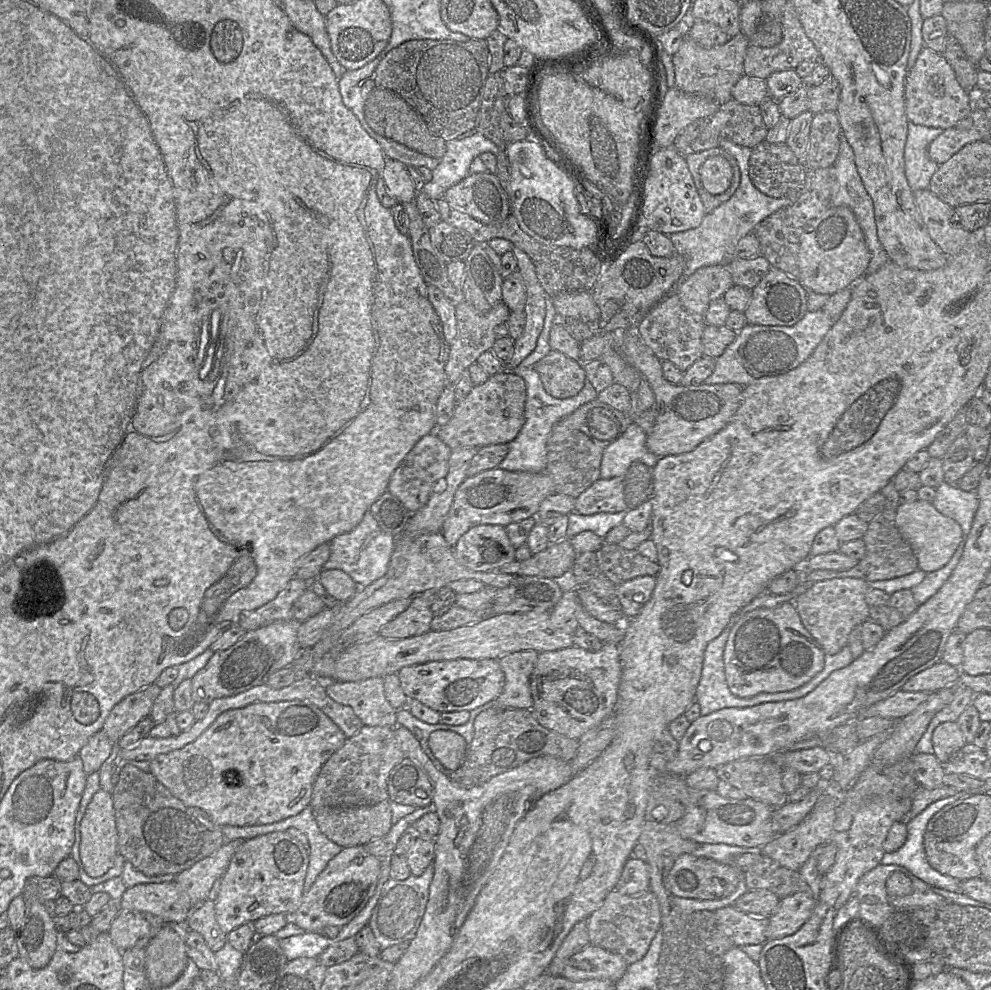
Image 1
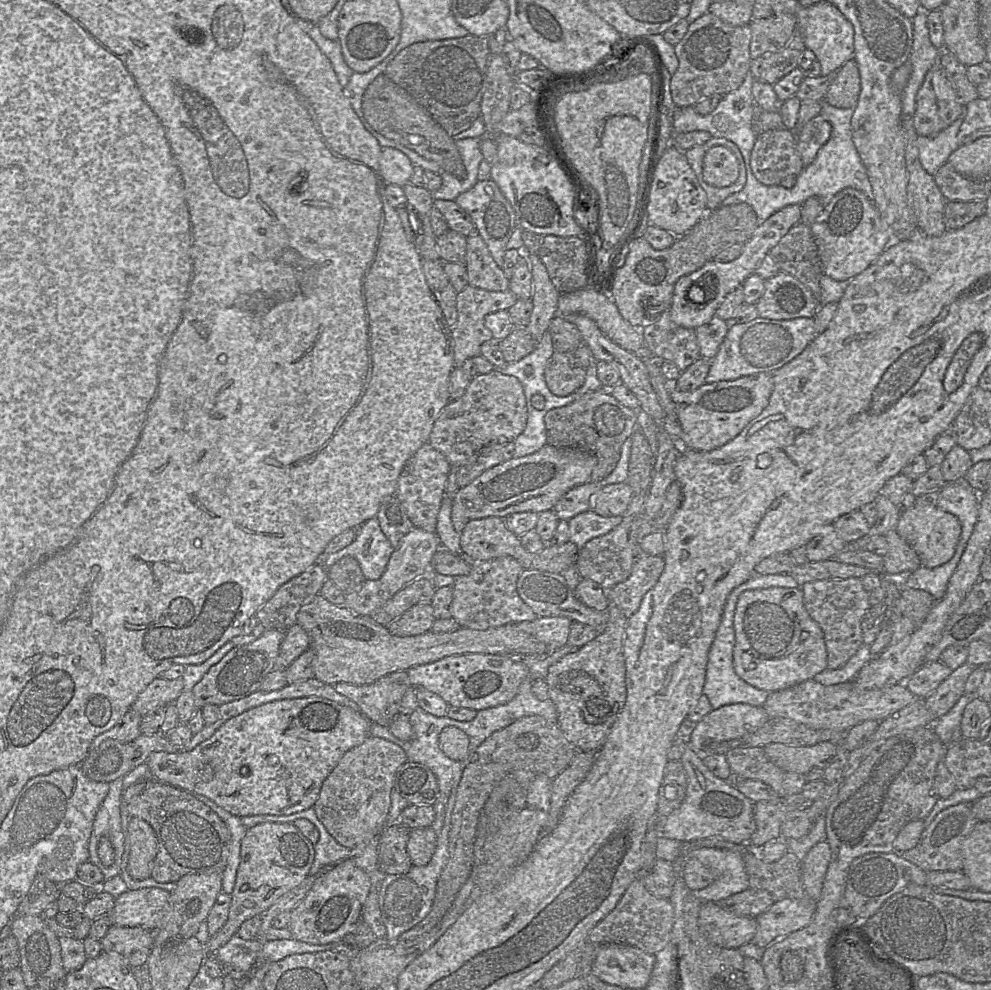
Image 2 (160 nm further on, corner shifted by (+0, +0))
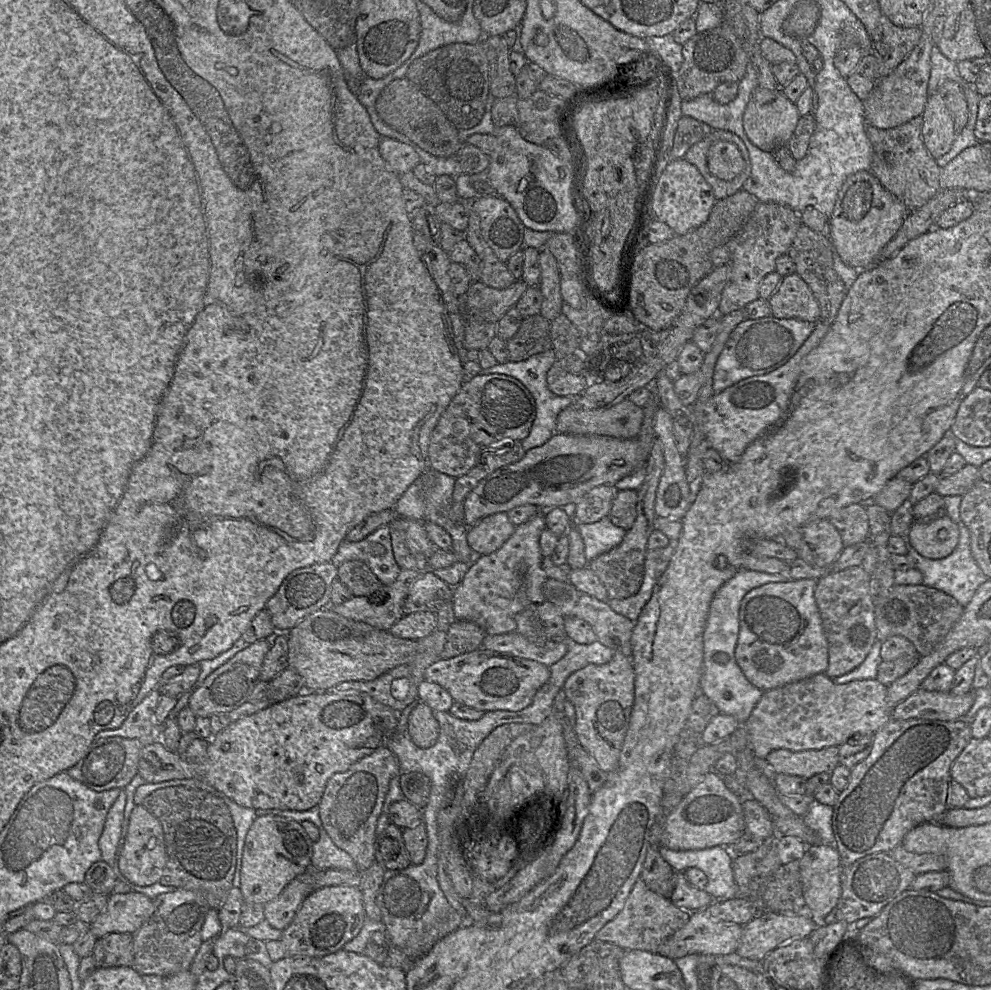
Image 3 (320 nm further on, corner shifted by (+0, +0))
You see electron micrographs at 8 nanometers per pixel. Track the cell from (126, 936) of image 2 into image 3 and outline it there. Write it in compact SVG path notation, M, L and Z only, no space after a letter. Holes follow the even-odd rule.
M110 933L97 939L93 949L97 968L133 966L133 935Z

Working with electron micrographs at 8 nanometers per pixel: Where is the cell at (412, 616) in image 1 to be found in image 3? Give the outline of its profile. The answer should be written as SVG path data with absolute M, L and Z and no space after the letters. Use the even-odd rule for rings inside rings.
M422 611L404 615L389 632L395 637L417 641L429 636L436 628L436 614Z

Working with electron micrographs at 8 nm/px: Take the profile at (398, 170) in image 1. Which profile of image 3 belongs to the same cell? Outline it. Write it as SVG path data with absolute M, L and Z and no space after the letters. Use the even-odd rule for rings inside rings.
M381 136L378 148L381 157L398 175L412 171L421 162L412 146L394 138Z

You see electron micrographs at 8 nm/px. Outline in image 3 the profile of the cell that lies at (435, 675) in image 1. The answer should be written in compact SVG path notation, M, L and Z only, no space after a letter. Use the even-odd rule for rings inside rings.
M485 648L449 659L439 659L424 673L424 680L444 688L454 702L481 711L519 711L527 707L538 689L549 679L549 667L525 658Z

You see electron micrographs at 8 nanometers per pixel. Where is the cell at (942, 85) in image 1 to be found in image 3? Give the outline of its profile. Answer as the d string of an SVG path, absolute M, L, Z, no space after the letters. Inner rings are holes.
M938 92L929 95L922 114L922 138L934 159L948 153L957 136L954 121Z

